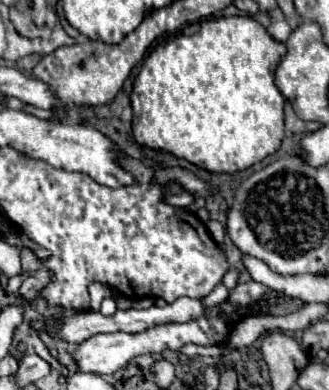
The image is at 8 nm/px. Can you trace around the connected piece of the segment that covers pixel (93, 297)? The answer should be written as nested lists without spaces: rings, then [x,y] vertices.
[[[100,283],[90,285],[90,308],[92,311],[100,311],[100,303],[104,297],[110,297],[112,291],[108,287],[102,287]]]

